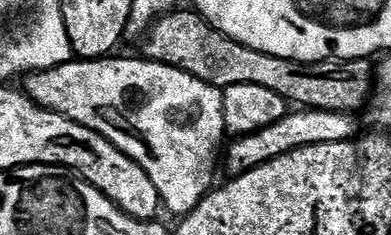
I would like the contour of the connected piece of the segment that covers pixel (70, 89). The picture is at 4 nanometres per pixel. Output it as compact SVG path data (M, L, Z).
M143 56L137 58L93 58L73 60L58 68L29 74L23 79L23 93L39 106L45 106L55 114L66 116L94 132L98 132L114 148L118 148L130 160L134 160L150 176L154 188L158 188L165 211L183 216L188 214L213 189L212 177L218 170L216 149L226 138L223 93L178 68L170 68L161 62L149 62Z

